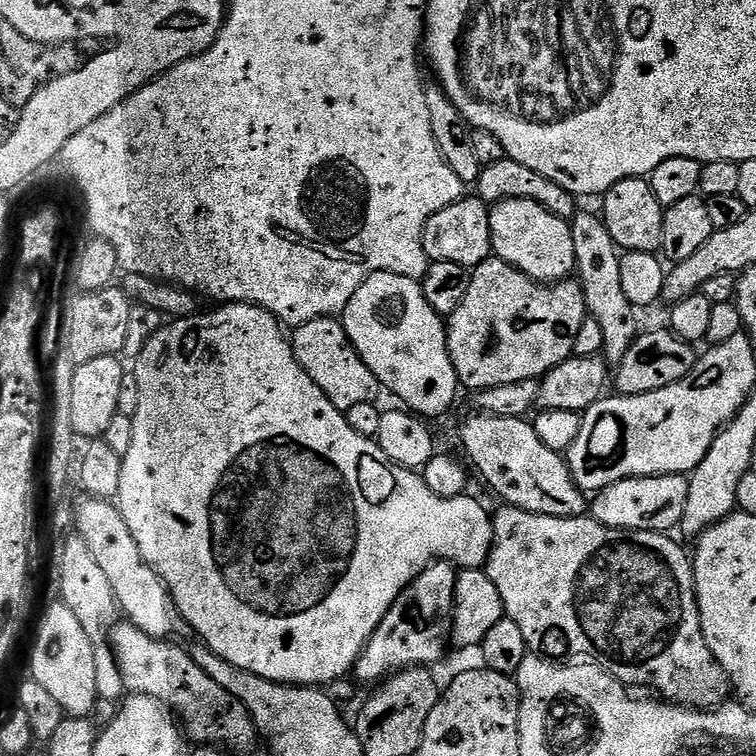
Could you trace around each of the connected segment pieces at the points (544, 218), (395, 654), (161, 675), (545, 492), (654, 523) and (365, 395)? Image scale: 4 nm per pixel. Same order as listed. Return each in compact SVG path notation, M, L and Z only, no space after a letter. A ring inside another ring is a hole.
M510 198L491 205L490 238L495 259L504 260L540 284L559 284L575 273L576 255L571 223L558 218L558 214L550 214L550 210L538 202Z
M433 562L429 564L426 570L419 572L411 582L407 584L402 590L402 594L398 594L398 598L394 602L394 606L390 606L390 610L386 614L386 618L382 618L382 622L378 626L378 630L374 630L374 634L370 638L370 642L360 651L360 657L356 659L356 666L354 669L354 676L361 685L372 684L383 681L385 678L397 673L403 672L406 668L422 668L425 666L433 666L444 656L444 651L450 648L450 641L452 638L452 611L456 605L456 577L458 575L457 569L447 562Z
M127 622L111 625L110 643L125 689L162 702L175 715L185 737L193 745L211 744L232 753L248 752L258 744L256 727L244 703L207 676L202 666L194 662L187 647L179 648L171 639L150 638Z
M475 415L461 426L460 444L477 474L504 499L505 505L550 517L587 513L587 495L572 480L567 459L538 442L536 429L527 419Z
M684 474L679 476L631 476L614 482L595 493L590 504L590 516L602 526L610 526L618 530L668 534L680 527L682 514L686 511L687 493L688 476Z
M323 316L299 324L290 339L294 358L298 358L298 366L302 366L302 370L314 378L318 390L322 390L322 394L326 394L326 398L330 398L330 402L340 412L347 414L350 406L373 403L377 399L375 396L381 395L378 378L374 378L370 366L362 362L358 350L354 350L343 323L337 317Z

